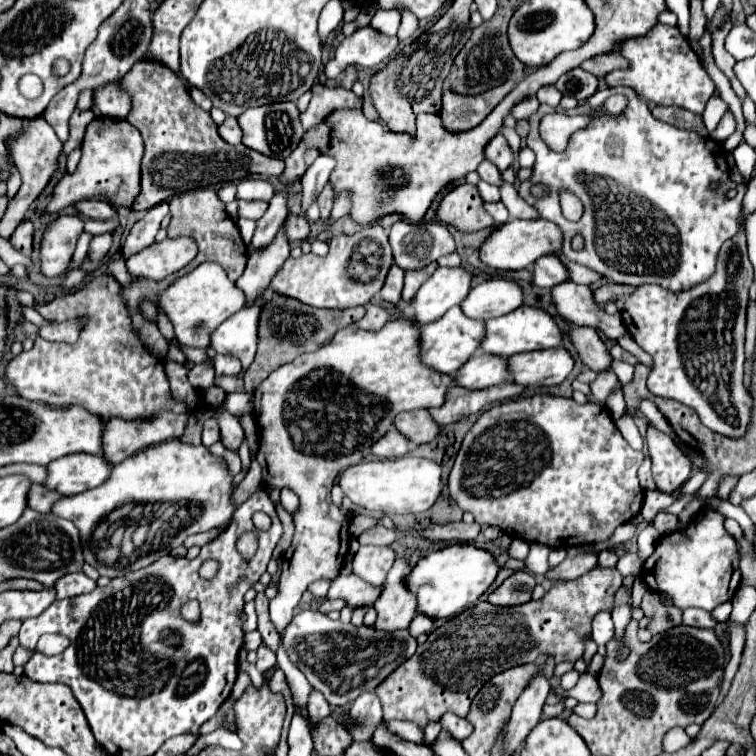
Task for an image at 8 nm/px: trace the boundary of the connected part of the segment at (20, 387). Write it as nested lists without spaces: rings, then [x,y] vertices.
[[[96,277],[92,283],[84,285],[80,291],[74,293],[60,293],[52,301],[47,303],[35,303],[31,294],[27,291],[17,290],[19,300],[27,307],[36,309],[42,316],[45,314],[57,314],[68,307],[68,315],[88,315],[90,323],[80,333],[80,339],[74,345],[68,343],[50,343],[44,339],[36,339],[34,347],[30,351],[22,351],[18,357],[14,357],[6,367],[6,383],[14,385],[20,397],[30,401],[48,403],[54,407],[70,407],[80,405],[92,411],[92,415],[100,415],[100,419],[108,421],[110,417],[120,417],[124,421],[146,421],[152,419],[164,411],[172,413],[184,413],[178,411],[178,403],[172,399],[168,377],[164,373],[164,367],[158,357],[148,353],[142,347],[142,341],[134,335],[130,327],[130,317],[126,313],[126,305],[120,299],[120,283],[114,277]]]

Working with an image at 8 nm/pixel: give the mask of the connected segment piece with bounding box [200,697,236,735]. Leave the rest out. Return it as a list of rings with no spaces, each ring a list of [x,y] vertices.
[[[230,697],[230,699],[220,707],[220,711],[200,727],[200,733],[206,735],[206,733],[212,733],[212,731],[216,731],[216,729],[228,729],[228,731],[234,731],[234,733],[236,733],[236,719],[234,719],[232,707],[234,707],[234,699]]]

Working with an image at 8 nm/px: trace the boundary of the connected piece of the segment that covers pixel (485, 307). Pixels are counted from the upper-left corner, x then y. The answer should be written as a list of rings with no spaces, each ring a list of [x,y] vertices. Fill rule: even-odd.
[[[490,279],[470,289],[460,309],[470,319],[492,319],[506,315],[522,305],[522,289],[514,281],[506,279]]]

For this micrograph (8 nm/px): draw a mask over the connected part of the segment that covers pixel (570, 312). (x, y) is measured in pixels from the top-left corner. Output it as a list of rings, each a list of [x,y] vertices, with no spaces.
[[[574,281],[558,283],[556,287],[552,287],[552,301],[562,317],[578,325],[590,325],[602,331],[612,341],[616,341],[626,331],[620,313],[618,315],[604,313],[600,305],[596,305],[592,289],[588,285],[578,285]]]

